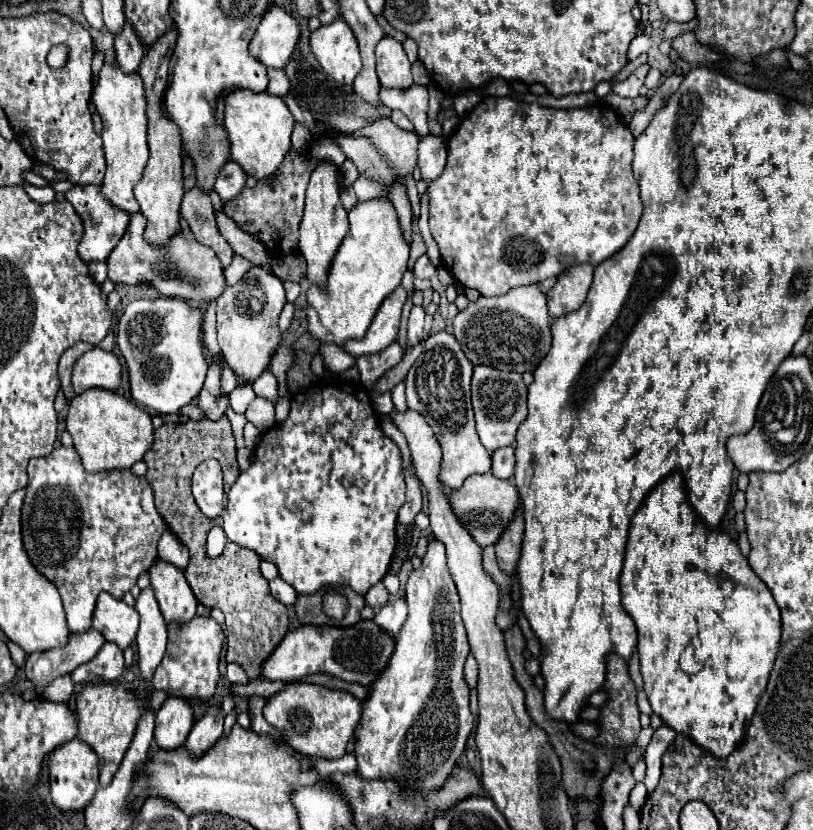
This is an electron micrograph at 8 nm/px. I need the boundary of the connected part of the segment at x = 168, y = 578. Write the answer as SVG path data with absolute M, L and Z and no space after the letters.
M155 560L153 566L149 568L149 574L151 574L151 586L155 588L155 596L157 596L157 602L161 606L161 612L165 616L165 622L167 624L185 624L187 620L191 620L197 612L199 602L197 602L195 594L191 592L183 570L179 570L173 564L167 564L163 560Z

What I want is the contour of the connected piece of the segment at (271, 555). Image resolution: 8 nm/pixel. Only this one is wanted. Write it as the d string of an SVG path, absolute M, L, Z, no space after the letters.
M319 386L317 394L311 394L307 400L299 400L299 396L293 396L291 400L291 412L285 422L277 424L275 430L263 432L261 440L255 448L253 462L247 470L241 470L237 482L229 490L229 504L223 510L223 530L227 538L243 548L251 548L259 554L261 560L273 562L279 570L279 576L289 582L299 594L315 594L321 586L337 584L337 586L351 586L359 594L367 594L367 590L377 584L385 572L389 570L389 564L393 560L393 552L397 546L395 526L397 526L397 512L405 504L405 480L401 474L401 452L397 444L385 436L383 430L379 430L379 422L375 416L375 410L371 406L371 400L361 400L361 394L343 394L335 386Z

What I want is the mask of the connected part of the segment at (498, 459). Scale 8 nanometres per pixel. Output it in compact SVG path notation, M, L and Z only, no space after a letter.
M505 446L493 452L493 474L509 480L515 472L515 448Z

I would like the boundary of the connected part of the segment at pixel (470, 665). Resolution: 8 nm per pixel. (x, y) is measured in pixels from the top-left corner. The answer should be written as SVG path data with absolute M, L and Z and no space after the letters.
M469 654L465 660L465 680L467 680L467 686L471 688L471 694L473 694L475 684L477 684L477 660L473 658L473 654Z

